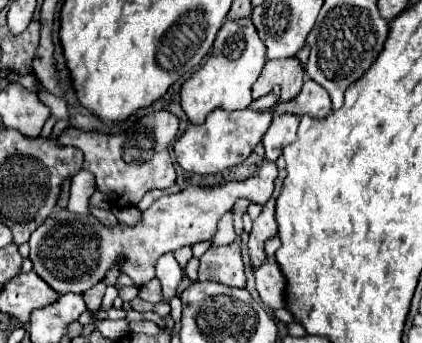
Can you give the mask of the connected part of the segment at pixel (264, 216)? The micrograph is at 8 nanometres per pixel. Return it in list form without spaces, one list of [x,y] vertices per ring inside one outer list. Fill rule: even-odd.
[[[285,170],[279,172],[277,180],[275,180],[275,192],[271,196],[271,200],[267,204],[263,204],[263,210],[259,214],[257,220],[253,220],[253,228],[249,232],[249,260],[251,260],[251,268],[259,268],[259,264],[263,264],[267,260],[265,250],[263,250],[263,242],[267,238],[277,236],[277,222],[275,222],[275,198],[281,192],[281,184],[285,178]]]

